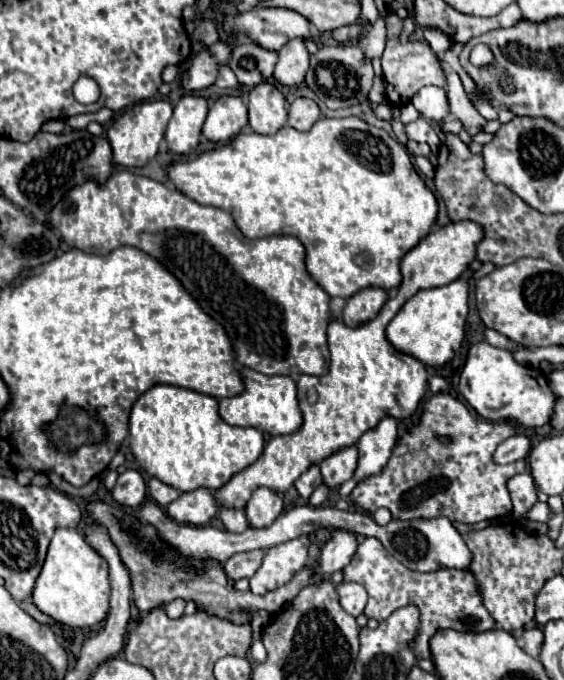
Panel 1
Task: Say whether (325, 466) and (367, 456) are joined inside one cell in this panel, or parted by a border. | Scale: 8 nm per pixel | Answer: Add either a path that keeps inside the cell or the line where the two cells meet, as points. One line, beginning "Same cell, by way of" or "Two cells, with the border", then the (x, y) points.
Two cells, with the border (336, 493), (338, 488), (344, 482), (350, 480), (354, 475), (354, 471), (356, 471), (358, 460), (358, 450), (356, 446)

